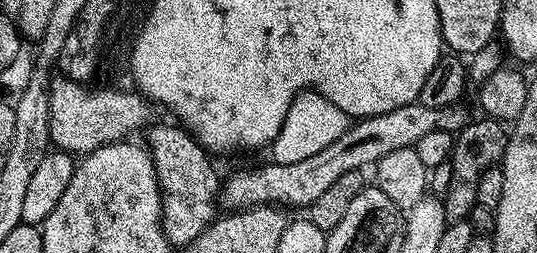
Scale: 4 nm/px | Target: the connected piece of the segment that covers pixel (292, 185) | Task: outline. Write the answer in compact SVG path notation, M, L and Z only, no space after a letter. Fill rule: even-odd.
M417 101L400 105L400 109L392 109L392 113L369 115L367 119L351 122L346 131L340 133L340 137L336 137L332 145L328 145L328 149L320 149L320 153L307 157L305 161L292 161L292 165L267 161L263 167L254 167L251 171L238 171L227 179L225 176L220 187L221 206L226 206L231 212L267 205L309 209L312 201L323 195L336 181L336 177L344 177L344 173L349 171L369 168L378 163L380 157L388 157L392 149L414 147L416 141L420 141L420 137L424 137L425 134L432 133L432 129L457 133L467 122L468 116L462 105L429 107Z

